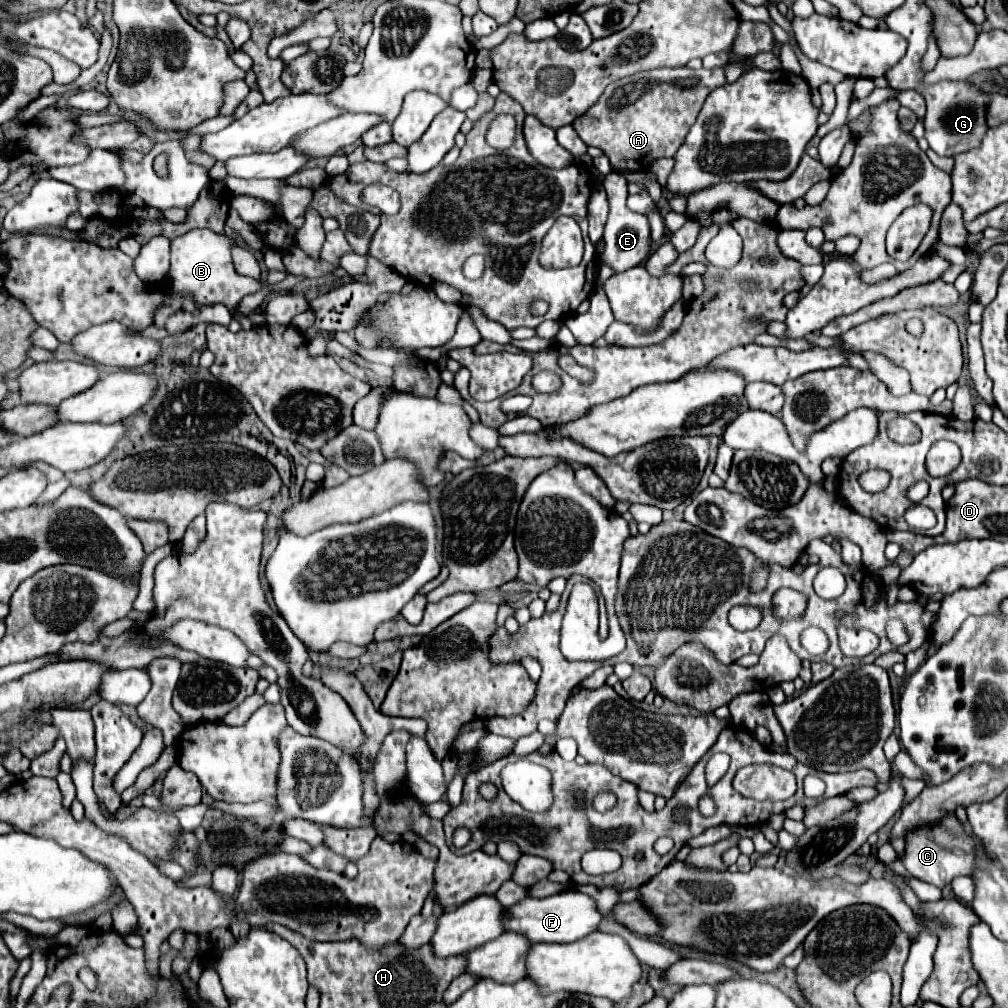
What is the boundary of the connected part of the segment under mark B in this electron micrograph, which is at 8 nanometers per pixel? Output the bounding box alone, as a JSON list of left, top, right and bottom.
[167,229,260,309]

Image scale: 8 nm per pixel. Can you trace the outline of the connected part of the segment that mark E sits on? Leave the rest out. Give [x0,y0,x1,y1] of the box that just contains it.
[602,173,652,273]

